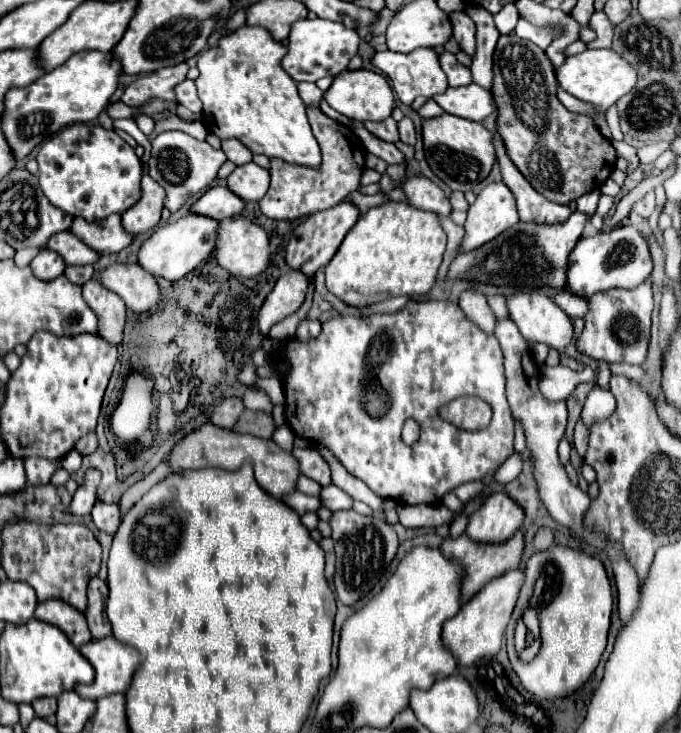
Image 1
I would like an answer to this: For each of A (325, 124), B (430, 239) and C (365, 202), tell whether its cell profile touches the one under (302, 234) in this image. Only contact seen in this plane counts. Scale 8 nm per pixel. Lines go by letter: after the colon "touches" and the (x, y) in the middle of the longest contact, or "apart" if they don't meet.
A: touches (328, 207)
B: touches (343, 239)
C: touches (355, 203)

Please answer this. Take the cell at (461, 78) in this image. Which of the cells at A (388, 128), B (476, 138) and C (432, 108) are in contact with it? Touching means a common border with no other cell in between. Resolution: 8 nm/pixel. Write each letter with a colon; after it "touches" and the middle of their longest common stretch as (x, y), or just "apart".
A: apart
B: apart
C: apart

